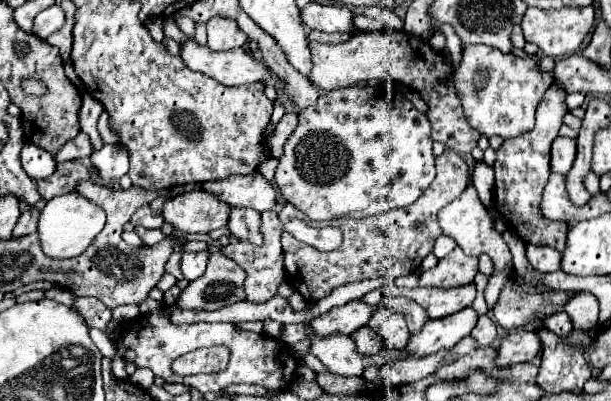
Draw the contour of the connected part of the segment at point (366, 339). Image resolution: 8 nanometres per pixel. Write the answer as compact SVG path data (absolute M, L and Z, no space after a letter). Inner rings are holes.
M363 326L363 328L355 330L351 334L351 338L355 340L359 354L371 356L371 354L377 354L377 352L383 350L383 340L379 340L379 336L375 336L375 332L371 332L369 326Z

